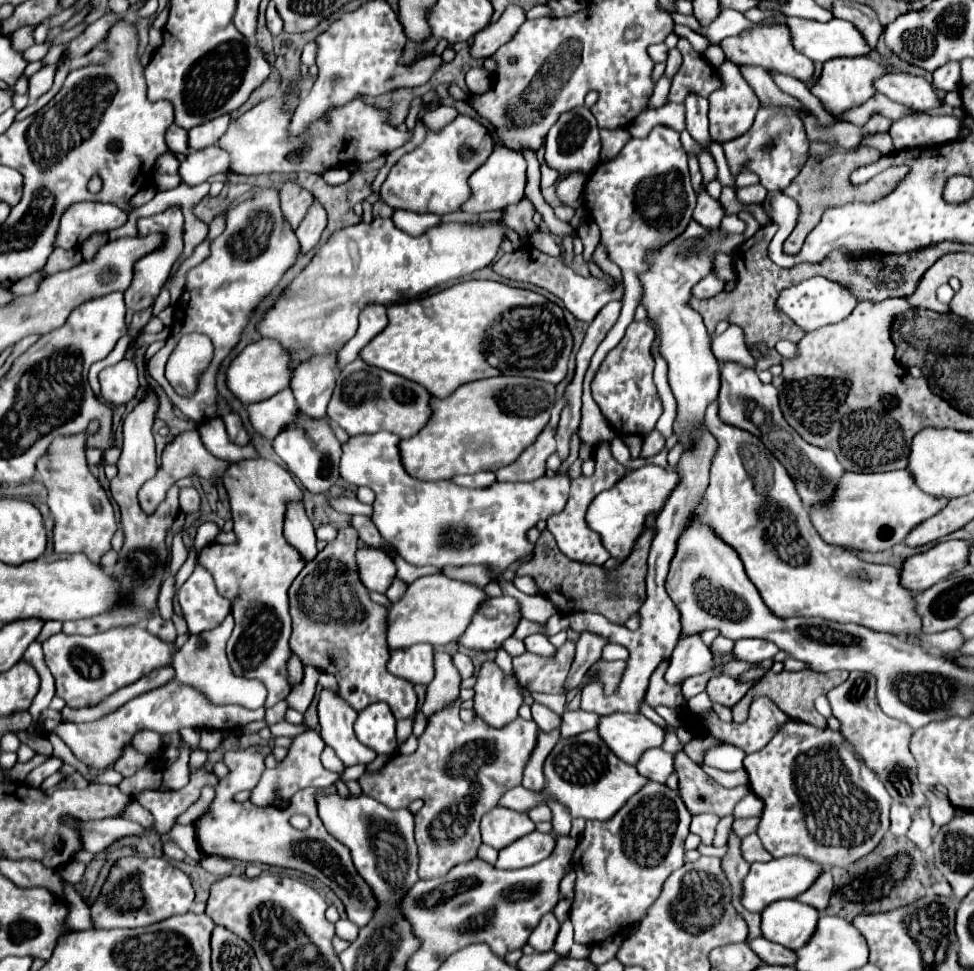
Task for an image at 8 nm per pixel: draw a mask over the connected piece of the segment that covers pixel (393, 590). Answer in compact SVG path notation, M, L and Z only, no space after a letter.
M396 579L396 581L390 585L390 589L386 591L386 597L388 597L392 603L396 603L396 601L404 595L404 591L406 591L406 583L402 583L400 579Z

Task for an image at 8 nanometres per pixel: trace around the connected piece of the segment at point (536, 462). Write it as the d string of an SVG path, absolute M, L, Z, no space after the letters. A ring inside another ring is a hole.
M546 427L512 465L498 469L498 481L532 481L546 473L546 459L556 453L556 427Z

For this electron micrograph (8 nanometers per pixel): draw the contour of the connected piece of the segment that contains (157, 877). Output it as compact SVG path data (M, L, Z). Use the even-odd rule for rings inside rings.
M124 857L120 859L102 887L102 895L90 905L96 929L114 927L146 927L172 915L186 913L192 907L194 889L190 877L166 859Z

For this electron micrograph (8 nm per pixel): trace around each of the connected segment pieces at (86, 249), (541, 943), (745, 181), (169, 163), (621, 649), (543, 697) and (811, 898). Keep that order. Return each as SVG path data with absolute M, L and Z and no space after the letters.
M94 233L82 247L80 247L80 253L82 253L82 257L84 259L94 259L94 255L98 253L98 249L102 247L102 245L106 245L108 243L108 235L106 233Z
M550 911L542 917L538 927L532 931L532 935L528 939L528 945L532 945L536 951L550 951L554 947L558 931L560 931L560 923L554 917L554 913Z
M744 169L744 171L740 171L740 173L738 173L738 177L736 177L736 185L738 185L738 187L756 185L756 183L758 183L758 175L756 175L754 171L750 171L750 169Z
M164 153L158 161L156 161L156 173L176 173L178 169L178 161L176 159L170 159L170 153Z
M608 643L604 647L604 653L602 653L602 659L606 661L616 661L616 659L628 659L628 649L624 645L616 645L616 643Z
M530 692L535 702L550 707L555 713L562 713L567 708L566 696L565 695L553 695L553 694L541 694Z
M824 871L824 877L820 877L820 881L816 881L816 885L812 885L812 889L808 889L808 893L802 893L798 897L798 901L806 903L818 911L824 911L830 903L832 889L834 889L832 875L830 875L830 871Z

